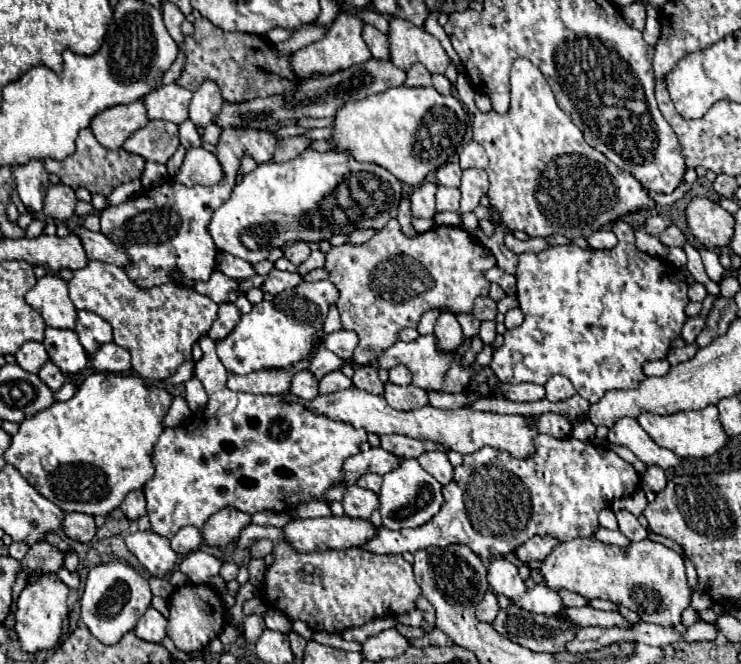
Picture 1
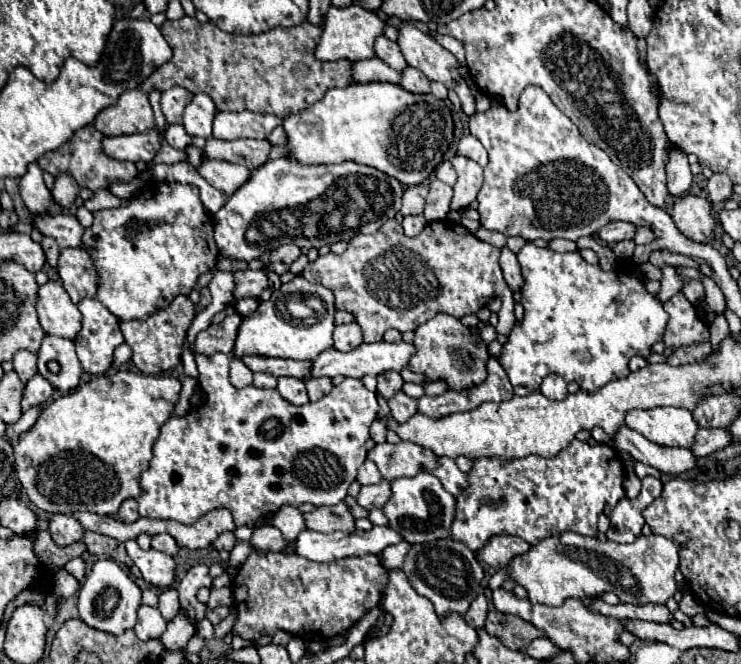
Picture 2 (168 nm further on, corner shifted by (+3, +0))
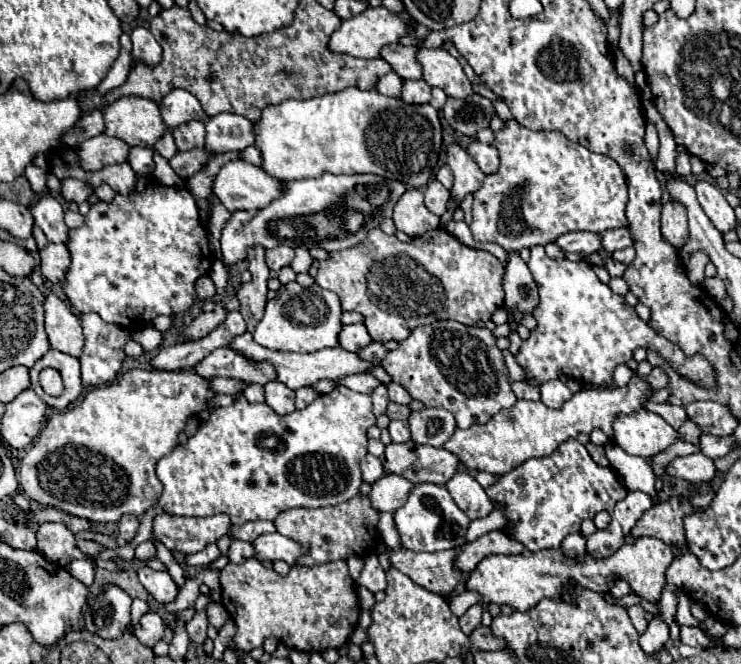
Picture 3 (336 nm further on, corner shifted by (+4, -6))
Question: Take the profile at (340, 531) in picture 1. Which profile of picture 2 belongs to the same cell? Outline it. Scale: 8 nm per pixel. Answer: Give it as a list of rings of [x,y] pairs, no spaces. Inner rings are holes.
[[[259,527],[253,529],[249,543],[257,551],[281,551],[285,547],[285,539],[277,527]]]

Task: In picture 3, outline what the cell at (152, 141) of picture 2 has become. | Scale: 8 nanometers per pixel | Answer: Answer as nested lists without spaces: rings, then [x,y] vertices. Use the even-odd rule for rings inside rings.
[[[100,133],[80,143],[78,151],[80,151],[80,163],[84,163],[84,169],[98,171],[100,167],[106,167],[106,165],[126,163],[130,155],[130,145],[124,143],[122,139]]]

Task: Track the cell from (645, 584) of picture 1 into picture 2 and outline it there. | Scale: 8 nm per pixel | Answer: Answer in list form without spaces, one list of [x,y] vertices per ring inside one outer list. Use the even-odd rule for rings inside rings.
[[[563,533],[559,537],[547,537],[541,539],[537,545],[533,545],[525,555],[515,555],[513,559],[507,561],[505,569],[511,581],[527,589],[527,599],[537,605],[561,605],[569,597],[599,597],[605,591],[613,591],[621,597],[623,603],[657,603],[665,605],[669,597],[675,595],[677,585],[675,585],[675,571],[679,565],[679,555],[677,547],[671,539],[665,539],[661,535],[641,535],[635,543],[621,545],[613,541],[599,541],[595,537],[585,537],[579,533]]]

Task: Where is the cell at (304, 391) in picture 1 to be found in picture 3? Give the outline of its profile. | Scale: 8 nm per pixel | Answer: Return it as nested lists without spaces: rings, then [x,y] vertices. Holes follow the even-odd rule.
[[[272,381],[266,387],[266,403],[278,413],[278,415],[286,415],[292,413],[294,407],[294,391],[290,387],[286,387],[280,381]]]

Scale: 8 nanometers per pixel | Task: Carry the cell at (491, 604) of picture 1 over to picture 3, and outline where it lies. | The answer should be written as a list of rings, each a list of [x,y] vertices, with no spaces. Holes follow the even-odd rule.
[[[472,605],[462,617],[460,617],[460,627],[466,635],[470,635],[482,621],[482,605]]]

